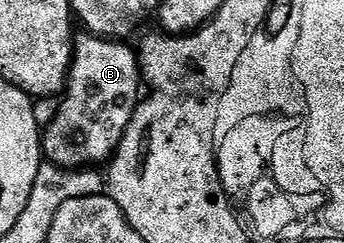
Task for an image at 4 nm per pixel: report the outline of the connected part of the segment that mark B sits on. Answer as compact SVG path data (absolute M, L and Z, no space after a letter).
M80 33L73 38L72 41L72 68L68 70L68 85L62 92L60 99L60 108L58 109L58 117L54 117L54 121L48 126L42 135L42 155L47 162L54 164L56 167L67 167L69 169L88 169L93 165L107 164L112 156L116 154L118 145L122 141L122 137L126 133L126 129L130 125L130 121L134 117L136 107L142 98L142 76L140 73L140 60L137 52L127 47L127 42L117 41L114 39L102 39L99 35L91 33Z

